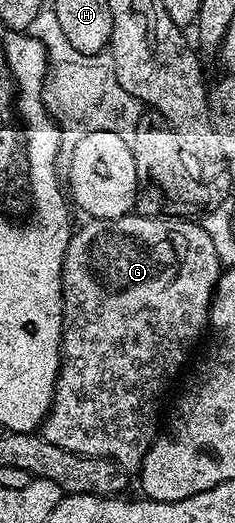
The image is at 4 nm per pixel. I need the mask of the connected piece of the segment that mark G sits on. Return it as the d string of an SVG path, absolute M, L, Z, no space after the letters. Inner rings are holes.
M132 212L120 218L92 218L84 221L84 226L74 231L63 257L63 344L59 363L59 378L55 382L55 395L51 401L51 409L43 419L41 436L49 444L57 444L57 448L65 448L74 454L84 454L94 458L107 458L119 465L124 472L138 471L143 464L148 448L155 441L155 393L159 390L159 381L163 374L175 374L179 370L179 354L187 350L209 326L211 296L216 282L219 281L219 250L207 230L202 230L195 222L186 222L182 217L173 216L175 226L159 226L171 224L171 216L149 216Z

